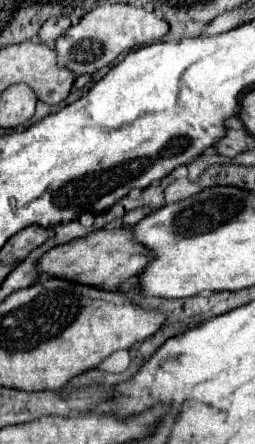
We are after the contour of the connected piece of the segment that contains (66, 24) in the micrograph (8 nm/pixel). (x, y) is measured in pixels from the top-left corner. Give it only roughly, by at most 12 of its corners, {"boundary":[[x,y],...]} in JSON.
{"boundary":[[52,17],[42,25],[38,37],[56,41],[70,29],[68,17]]}

